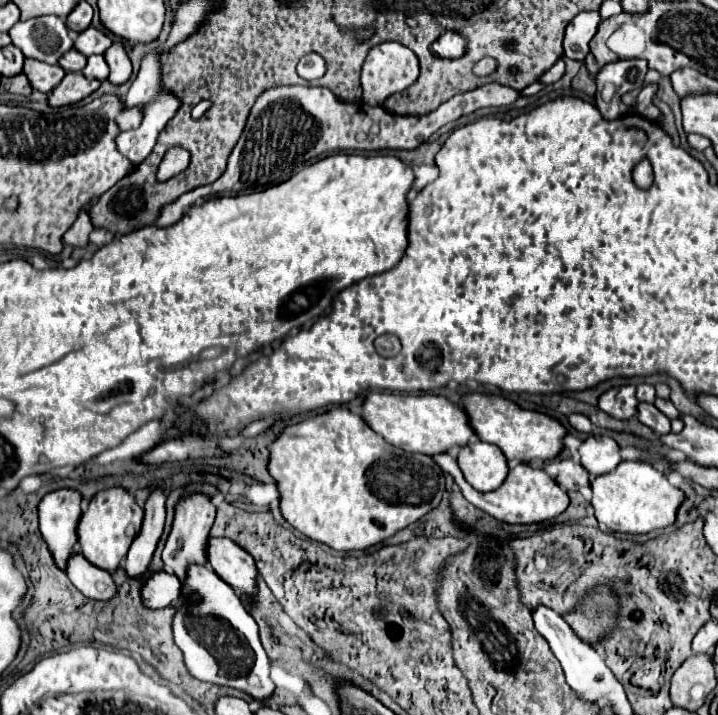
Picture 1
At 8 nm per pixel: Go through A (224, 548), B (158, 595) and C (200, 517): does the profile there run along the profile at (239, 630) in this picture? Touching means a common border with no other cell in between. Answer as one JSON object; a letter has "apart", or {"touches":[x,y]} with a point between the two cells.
{"A":{"touches":[223,579]},"B":{"touches":[180,590]},"C":{"touches":[190,565]}}

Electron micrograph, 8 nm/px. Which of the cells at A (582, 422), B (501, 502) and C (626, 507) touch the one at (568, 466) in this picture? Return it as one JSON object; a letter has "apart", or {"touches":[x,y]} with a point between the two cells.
{"A":"apart","B":{"touches":[559,486]},"C":{"touches":[589,486]}}

